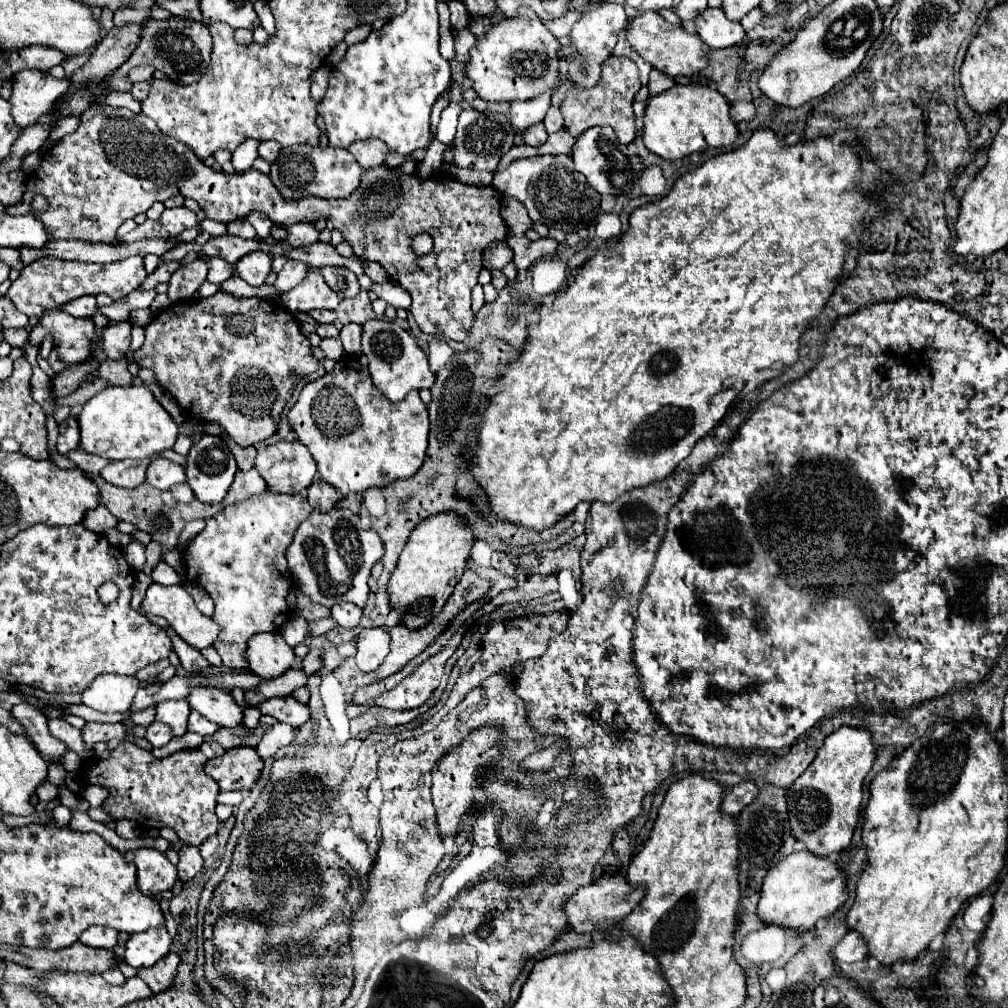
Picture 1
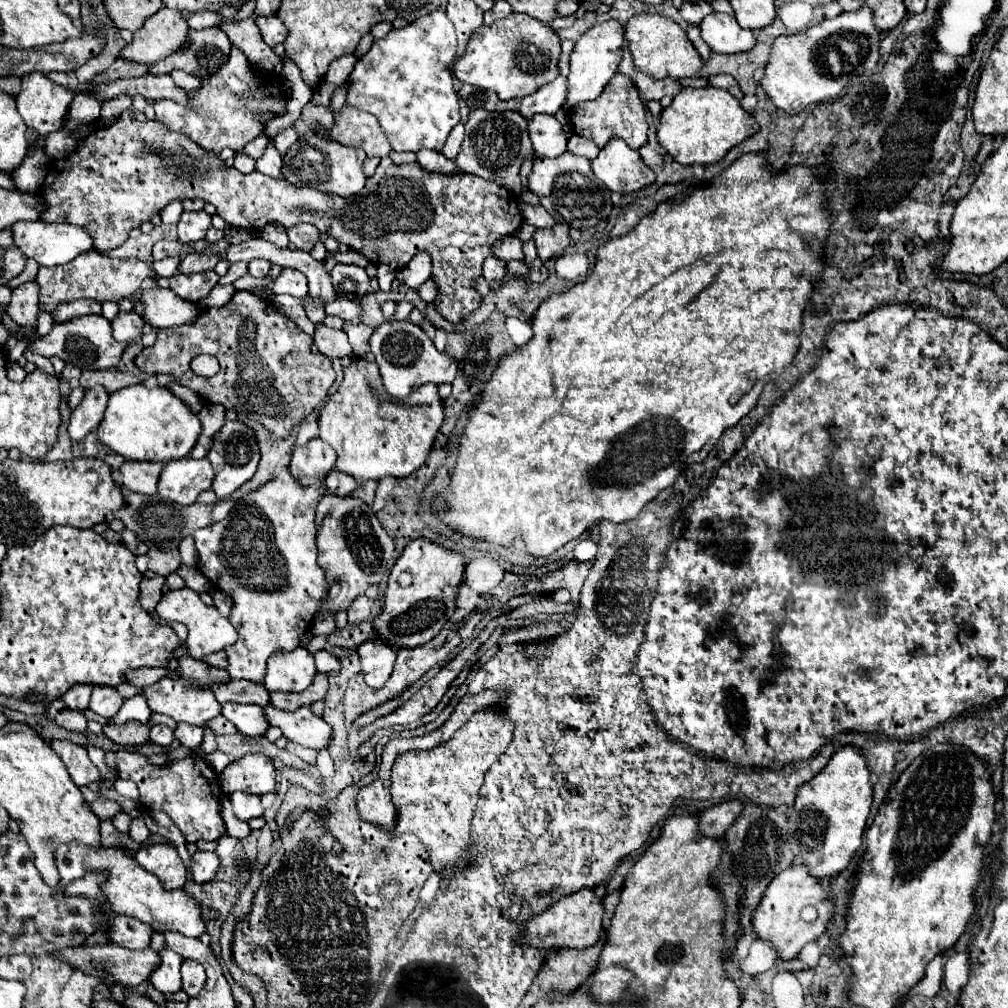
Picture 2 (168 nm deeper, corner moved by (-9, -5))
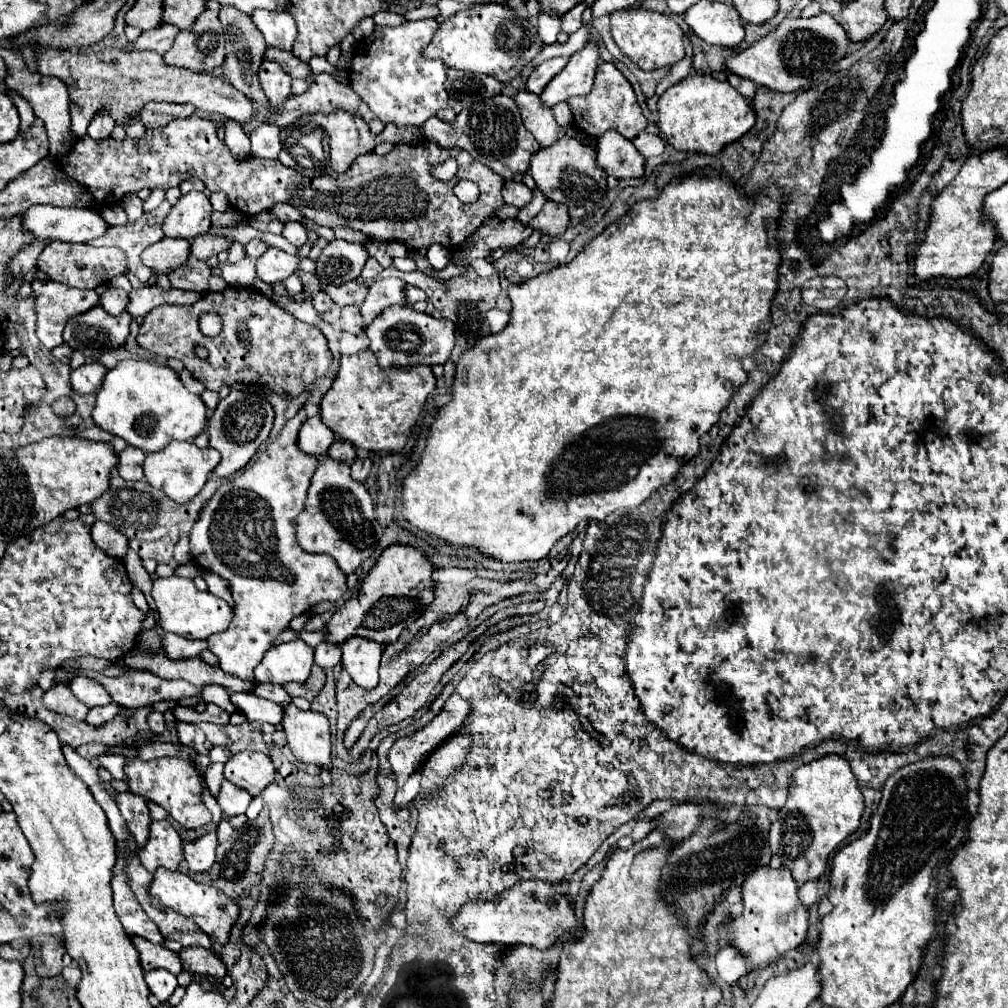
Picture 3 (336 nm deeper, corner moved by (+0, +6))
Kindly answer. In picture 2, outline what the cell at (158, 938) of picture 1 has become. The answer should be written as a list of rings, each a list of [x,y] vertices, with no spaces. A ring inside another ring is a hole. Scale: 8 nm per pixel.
[[[164,947],[160,951],[160,967],[156,967],[156,971],[152,971],[150,975],[150,983],[162,991],[162,993],[176,993],[180,991],[180,963],[182,957],[178,953],[174,953],[172,949]]]

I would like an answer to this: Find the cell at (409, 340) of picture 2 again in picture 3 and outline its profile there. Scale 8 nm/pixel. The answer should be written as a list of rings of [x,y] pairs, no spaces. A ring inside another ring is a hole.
[[[411,306],[387,308],[371,326],[365,328],[371,340],[371,350],[379,358],[381,368],[411,366],[411,364],[445,364],[455,346],[455,324],[451,320],[433,318],[429,314],[415,312]]]

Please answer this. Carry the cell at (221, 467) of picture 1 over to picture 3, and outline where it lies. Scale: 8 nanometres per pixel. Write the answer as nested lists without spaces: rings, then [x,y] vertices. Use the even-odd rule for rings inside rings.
[[[233,388],[225,398],[219,400],[213,416],[209,418],[209,446],[219,450],[221,462],[215,466],[217,476],[231,476],[233,472],[241,470],[257,452],[261,442],[267,440],[273,426],[273,406],[263,394],[253,394],[247,390]]]

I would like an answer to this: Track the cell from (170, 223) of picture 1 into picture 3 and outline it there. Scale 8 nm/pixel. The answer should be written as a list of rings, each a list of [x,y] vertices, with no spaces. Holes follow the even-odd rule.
[[[189,192],[169,210],[163,222],[163,234],[185,240],[207,234],[211,228],[211,212],[211,202],[203,192]]]

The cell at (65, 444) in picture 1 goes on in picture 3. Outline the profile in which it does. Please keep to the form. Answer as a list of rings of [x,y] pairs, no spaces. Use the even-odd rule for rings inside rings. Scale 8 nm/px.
[[[87,362],[71,372],[71,384],[79,394],[91,394],[91,392],[97,392],[97,386],[101,386],[105,374],[107,374],[107,368],[103,364]]]

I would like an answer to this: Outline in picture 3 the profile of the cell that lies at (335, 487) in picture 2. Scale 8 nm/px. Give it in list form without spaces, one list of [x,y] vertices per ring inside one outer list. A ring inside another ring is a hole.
[[[335,440],[327,452],[331,458],[339,460],[339,462],[347,462],[347,464],[353,464],[357,452],[355,448],[351,448],[351,444],[343,444],[343,440]]]

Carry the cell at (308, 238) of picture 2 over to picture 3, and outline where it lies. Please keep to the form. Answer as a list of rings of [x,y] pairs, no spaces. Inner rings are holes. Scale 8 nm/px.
[[[275,204],[275,210],[273,210],[275,214],[277,214],[277,218],[283,222],[283,224],[287,224],[287,222],[301,222],[301,212],[295,208],[295,206],[291,206],[291,204]]]

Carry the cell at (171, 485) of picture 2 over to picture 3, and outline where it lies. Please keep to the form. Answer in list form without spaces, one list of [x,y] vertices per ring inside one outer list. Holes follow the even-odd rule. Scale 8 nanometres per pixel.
[[[175,440],[167,444],[167,448],[147,454],[143,462],[143,470],[145,470],[145,478],[153,488],[159,488],[177,504],[185,504],[203,490],[209,472],[217,464],[219,464],[219,452],[215,452],[215,448],[197,448],[193,442]]]

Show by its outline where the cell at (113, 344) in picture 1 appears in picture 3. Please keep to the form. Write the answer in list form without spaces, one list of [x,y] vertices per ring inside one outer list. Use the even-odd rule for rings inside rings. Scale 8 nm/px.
[[[109,288],[101,294],[101,306],[113,314],[119,316],[127,308],[127,292],[123,288]]]

